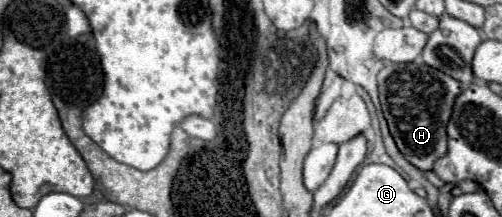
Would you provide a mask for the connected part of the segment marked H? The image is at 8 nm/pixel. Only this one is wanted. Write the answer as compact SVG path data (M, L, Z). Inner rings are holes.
M387 63L379 71L377 81L383 115L397 147L411 165L431 169L433 163L447 151L445 127L451 117L453 101L463 91L463 85L425 63Z

